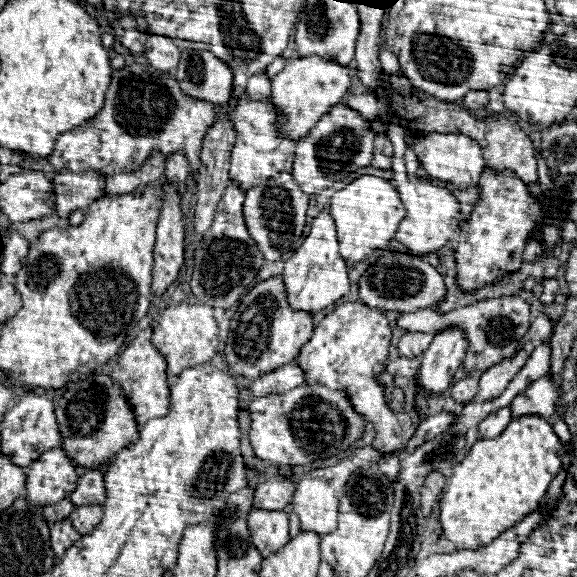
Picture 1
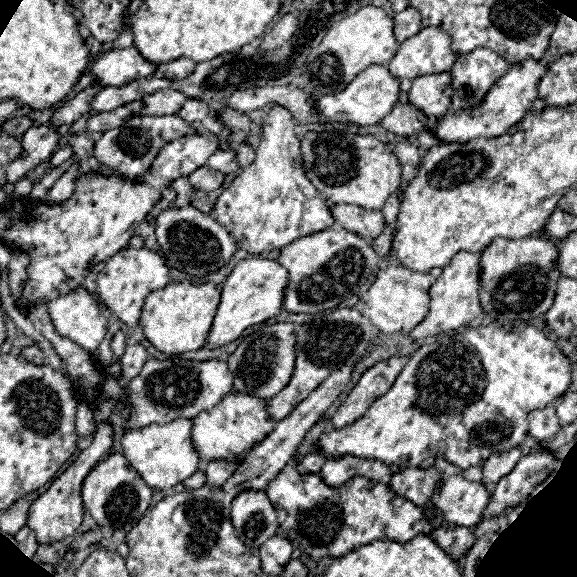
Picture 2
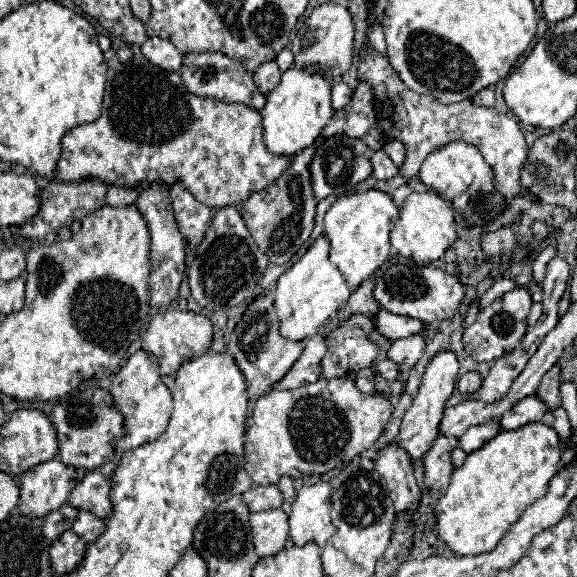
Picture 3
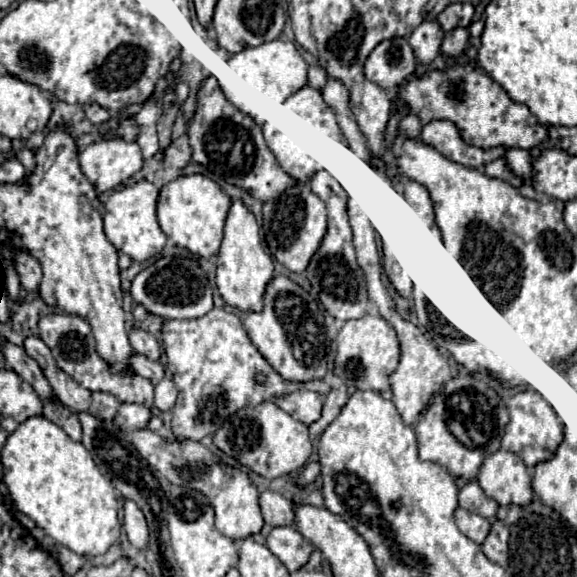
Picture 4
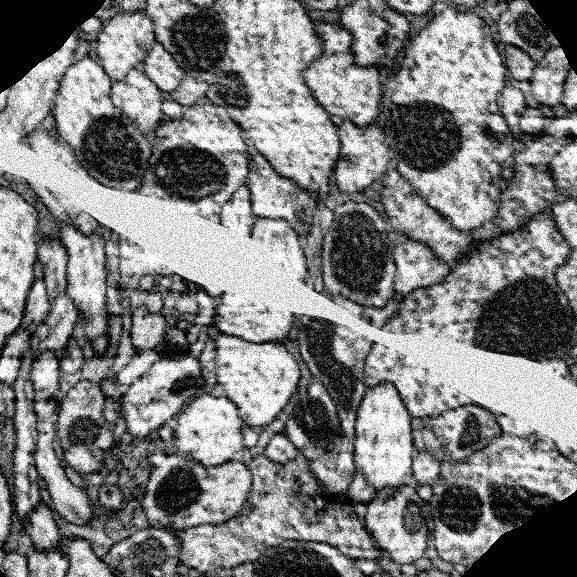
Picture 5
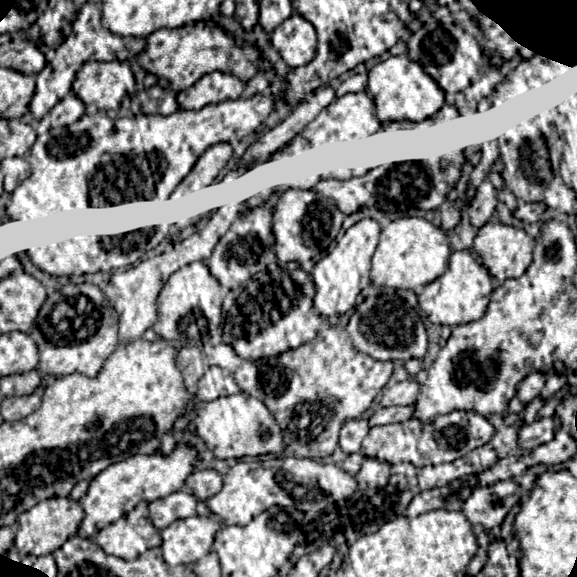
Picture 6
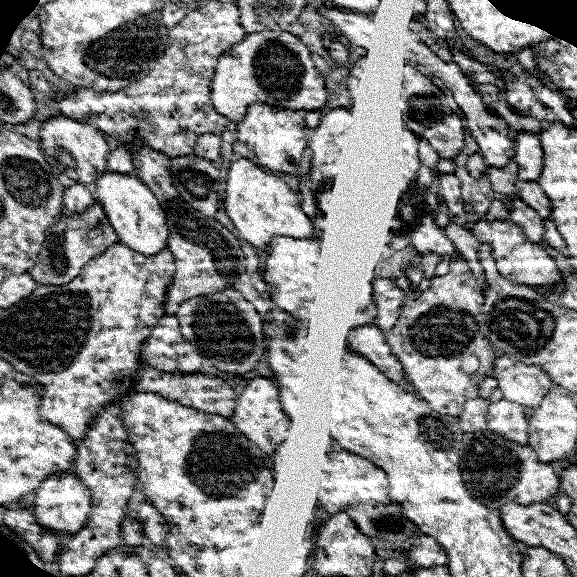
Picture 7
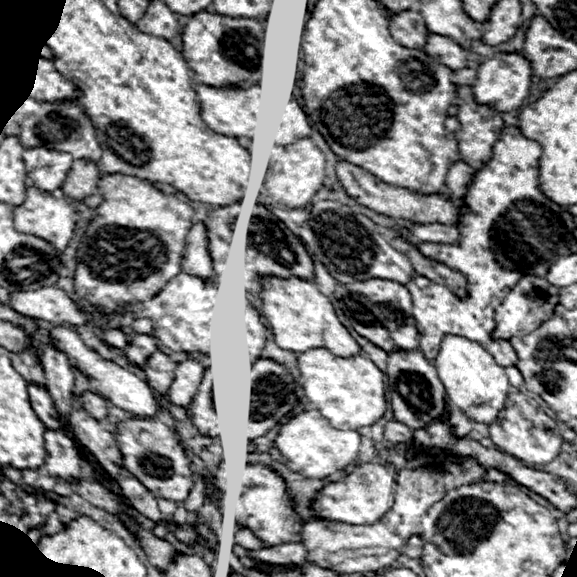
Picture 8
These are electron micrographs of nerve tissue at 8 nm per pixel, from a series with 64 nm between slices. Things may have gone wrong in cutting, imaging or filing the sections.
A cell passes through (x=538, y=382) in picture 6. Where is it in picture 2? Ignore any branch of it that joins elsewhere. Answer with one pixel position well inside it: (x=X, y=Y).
(x=61, y=190)

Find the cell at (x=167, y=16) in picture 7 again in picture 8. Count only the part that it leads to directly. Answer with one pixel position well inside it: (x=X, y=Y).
(x=412, y=549)

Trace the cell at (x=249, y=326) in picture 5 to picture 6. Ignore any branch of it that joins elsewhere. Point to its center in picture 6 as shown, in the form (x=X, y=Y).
(x=341, y=277)

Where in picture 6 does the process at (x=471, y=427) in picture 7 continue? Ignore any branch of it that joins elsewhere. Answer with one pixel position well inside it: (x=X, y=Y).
(x=203, y=484)

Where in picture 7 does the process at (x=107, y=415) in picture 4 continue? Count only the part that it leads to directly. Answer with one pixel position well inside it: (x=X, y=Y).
(x=477, y=167)

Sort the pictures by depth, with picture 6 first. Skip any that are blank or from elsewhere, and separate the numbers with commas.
6, 4, 2, 1, 8, 3, 5, 7

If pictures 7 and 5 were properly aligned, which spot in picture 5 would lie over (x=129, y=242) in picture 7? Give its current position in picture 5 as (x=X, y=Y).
(x=400, y=402)

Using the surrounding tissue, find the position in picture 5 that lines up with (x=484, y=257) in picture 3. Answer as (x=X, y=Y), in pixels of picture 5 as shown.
(x=141, y=457)

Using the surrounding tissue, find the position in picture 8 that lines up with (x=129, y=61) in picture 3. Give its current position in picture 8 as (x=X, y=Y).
(x=574, y=238)

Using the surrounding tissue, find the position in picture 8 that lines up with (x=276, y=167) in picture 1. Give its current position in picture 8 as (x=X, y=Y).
(x=424, y=330)

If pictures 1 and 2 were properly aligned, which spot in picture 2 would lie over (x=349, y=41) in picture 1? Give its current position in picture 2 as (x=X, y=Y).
(x=108, y=469)

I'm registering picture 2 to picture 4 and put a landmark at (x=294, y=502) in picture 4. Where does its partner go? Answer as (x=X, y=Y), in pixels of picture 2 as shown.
(x=411, y=134)

